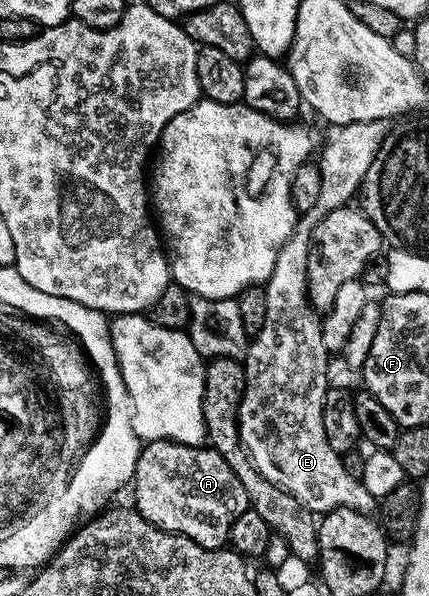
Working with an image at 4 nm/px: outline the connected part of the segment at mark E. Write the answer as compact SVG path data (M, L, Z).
M373 120L344 124L331 131L334 133L331 134L330 141L323 146L322 157L317 157L316 160L320 170L320 198L316 198L316 206L312 206L312 210L301 213L298 223L294 225L294 233L290 235L288 242L284 242L276 258L276 266L264 285L268 315L264 317L264 326L260 334L256 334L249 341L244 357L246 389L238 407L239 441L260 475L268 482L283 488L313 514L325 514L334 508L354 508L358 512L370 514L376 508L376 500L372 494L365 489L361 479L354 477L349 468L346 468L340 453L328 446L328 438L324 434L322 411L328 387L326 375L329 374L330 368L326 365L328 353L322 337L322 321L306 294L306 267L312 230L329 212L347 207L353 201L350 199L359 195L362 180L368 174L368 166L372 166L372 158L376 158L391 127L389 120Z

